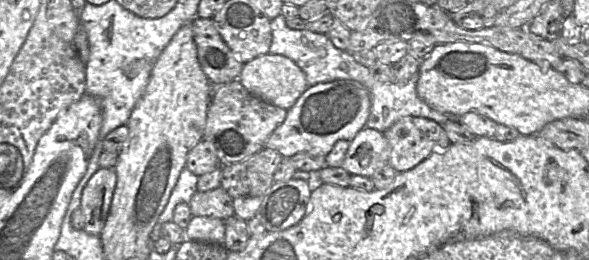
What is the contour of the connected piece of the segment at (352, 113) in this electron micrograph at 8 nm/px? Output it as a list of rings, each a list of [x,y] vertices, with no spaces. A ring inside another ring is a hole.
[[[335,80],[310,86],[287,110],[284,122],[271,133],[264,147],[289,158],[300,152],[325,157],[337,141],[351,142],[366,127],[370,109],[370,92],[357,81]]]

